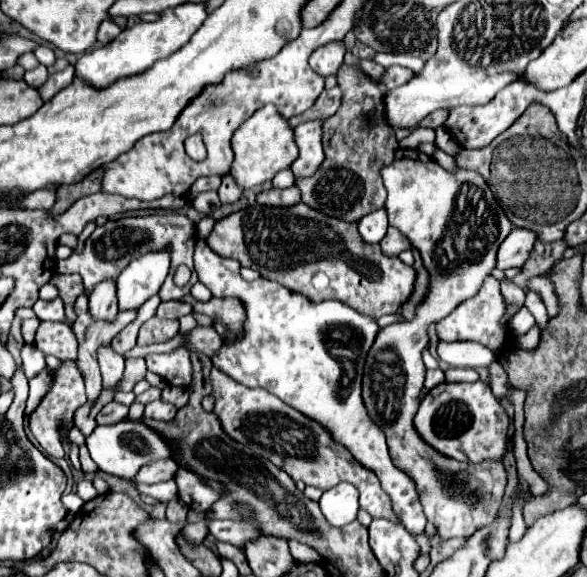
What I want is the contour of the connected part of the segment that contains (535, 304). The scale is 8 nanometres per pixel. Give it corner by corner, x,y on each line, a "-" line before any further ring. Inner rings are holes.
528,289
528,291
526,291
526,303
524,303
524,305
526,305
526,307
530,309
530,313
534,315
536,325
540,327
540,331
544,331
544,327
546,327
546,323
548,323
548,313
546,313
546,305
544,305
542,297
540,297
536,291

